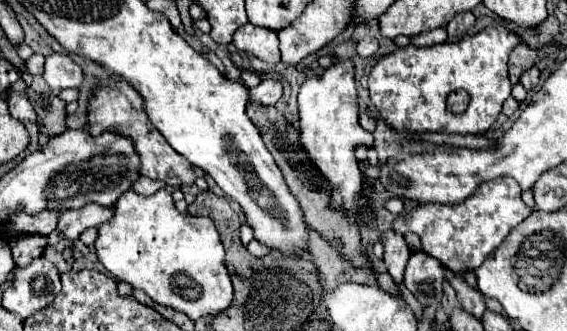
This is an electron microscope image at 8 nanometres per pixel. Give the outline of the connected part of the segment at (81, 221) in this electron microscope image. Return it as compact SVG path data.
M88 202L76 210L64 210L58 222L58 230L62 230L66 238L76 240L86 228L102 226L110 218L114 218L114 206L100 206Z

